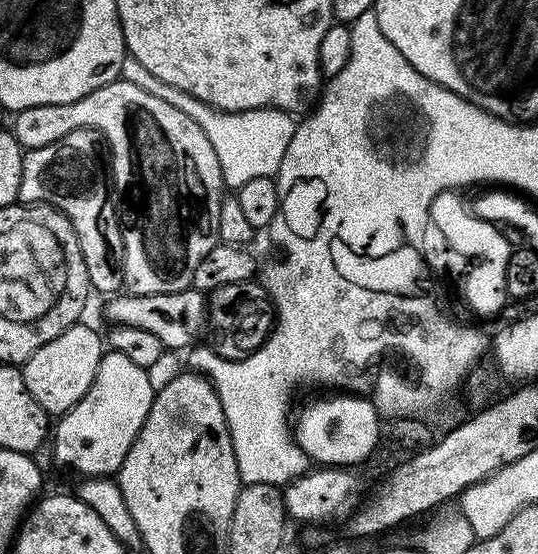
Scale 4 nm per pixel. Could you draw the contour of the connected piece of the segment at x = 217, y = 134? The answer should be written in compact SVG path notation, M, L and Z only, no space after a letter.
M124 59L120 77L133 86L141 86L153 98L161 98L161 102L169 102L169 106L177 106L181 114L189 114L201 130L205 130L205 138L213 146L213 154L217 154L217 162L221 162L223 183L228 189L237 190L245 186L252 178L274 177L281 166L281 158L285 158L285 150L289 150L289 142L293 142L293 134L297 127L297 120L292 113L283 112L279 108L258 108L244 112L220 112L219 109L161 82L161 78L153 78L141 62Z

